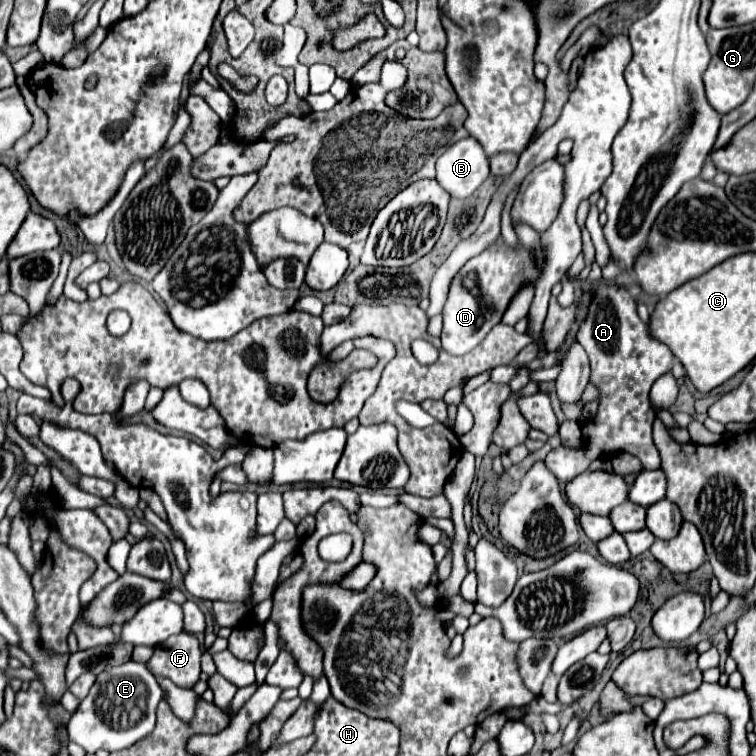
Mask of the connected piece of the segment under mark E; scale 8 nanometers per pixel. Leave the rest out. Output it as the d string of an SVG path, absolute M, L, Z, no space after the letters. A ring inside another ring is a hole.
M128 661L120 667L110 667L98 675L88 697L80 703L78 711L72 715L68 723L68 739L84 747L86 753L96 753L98 749L108 751L126 749L154 729L156 707L160 699L162 689L158 687L156 677L148 671L144 663Z

